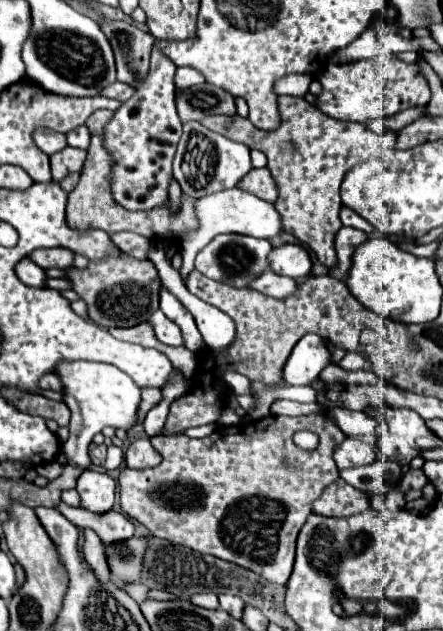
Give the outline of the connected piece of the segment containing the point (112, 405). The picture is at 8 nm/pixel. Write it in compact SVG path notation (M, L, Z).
M74 361L74 363L62 363L54 373L60 377L62 383L62 401L70 409L70 437L62 445L62 451L68 455L70 465L78 465L82 469L88 469L92 465L88 457L88 445L90 439L100 433L106 425L114 429L130 431L136 423L138 403L140 403L140 389L134 385L134 381L122 373L118 367L106 365L106 363L90 363L90 361Z

